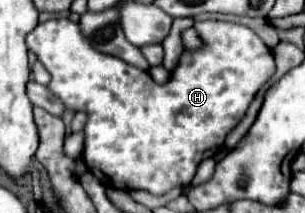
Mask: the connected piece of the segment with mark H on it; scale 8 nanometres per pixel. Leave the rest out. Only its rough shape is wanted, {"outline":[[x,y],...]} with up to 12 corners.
{"outline":[[53,18],[27,46],[89,114],[101,184],[187,186],[275,74],[241,24],[195,22],[167,84]]}

